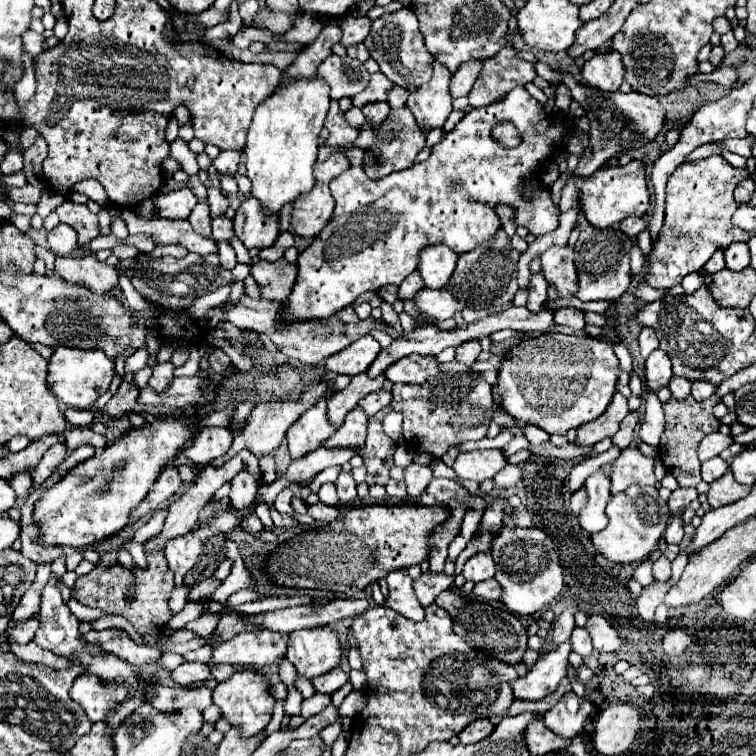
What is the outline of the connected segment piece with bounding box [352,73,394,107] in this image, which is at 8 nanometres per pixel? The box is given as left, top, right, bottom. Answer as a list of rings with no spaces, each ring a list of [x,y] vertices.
[[[374,73],[370,77],[370,83],[364,91],[360,91],[358,95],[352,97],[352,103],[354,107],[362,107],[366,103],[374,103],[374,101],[386,101],[388,99],[388,93],[392,91],[394,83],[390,79],[386,79],[382,73]]]

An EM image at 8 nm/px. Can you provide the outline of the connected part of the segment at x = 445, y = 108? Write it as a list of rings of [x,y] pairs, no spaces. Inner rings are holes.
[[[434,63],[434,73],[428,83],[418,87],[408,97],[408,109],[414,113],[416,123],[422,131],[430,131],[434,127],[442,127],[452,111],[452,95],[450,95],[450,77],[446,65]]]

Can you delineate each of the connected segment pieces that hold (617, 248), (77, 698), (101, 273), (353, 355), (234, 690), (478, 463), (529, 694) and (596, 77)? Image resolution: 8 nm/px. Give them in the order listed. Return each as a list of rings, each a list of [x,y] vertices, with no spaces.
[[[588,225],[586,229],[580,231],[580,237],[574,247],[576,255],[576,269],[580,275],[580,291],[576,297],[580,301],[616,301],[620,299],[630,283],[630,249],[632,249],[632,239],[618,227],[592,227]]]
[[[82,673],[74,679],[74,685],[70,687],[70,697],[86,711],[88,719],[94,723],[94,721],[104,721],[106,711],[122,703],[128,697],[128,691],[120,687],[108,689],[94,675]]]
[[[94,255],[86,257],[56,257],[54,273],[94,291],[112,291],[116,285],[116,267],[98,261]]]
[[[364,335],[356,343],[348,345],[344,351],[332,355],[332,359],[324,363],[324,367],[326,371],[334,371],[340,375],[352,377],[352,375],[366,371],[378,353],[380,353],[380,343],[372,339],[370,335]]]
[[[238,671],[230,679],[218,683],[214,689],[212,703],[216,707],[220,707],[222,719],[226,719],[232,727],[240,729],[242,739],[258,735],[268,725],[268,721],[272,717],[274,699],[266,693],[266,687],[268,687],[268,681],[262,675],[256,675],[252,671]]]
[[[476,449],[476,451],[460,453],[452,469],[462,479],[482,483],[486,479],[494,479],[494,475],[500,473],[506,465],[508,463],[500,449]]]
[[[562,643],[558,645],[554,651],[542,655],[536,665],[528,671],[526,677],[516,679],[516,683],[512,683],[514,689],[514,697],[516,699],[542,699],[550,693],[556,691],[556,687],[560,685],[560,681],[568,675],[568,657],[572,653],[570,643]]]
[[[618,51],[596,53],[582,67],[582,81],[602,91],[618,91],[626,75],[626,65],[620,59]]]

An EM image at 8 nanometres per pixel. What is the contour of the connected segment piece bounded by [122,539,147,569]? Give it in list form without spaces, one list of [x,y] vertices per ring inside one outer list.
[[[127,539],[122,543],[126,550],[131,554],[136,565],[142,569],[147,568],[147,560],[144,554],[143,544],[134,543],[131,539]]]

